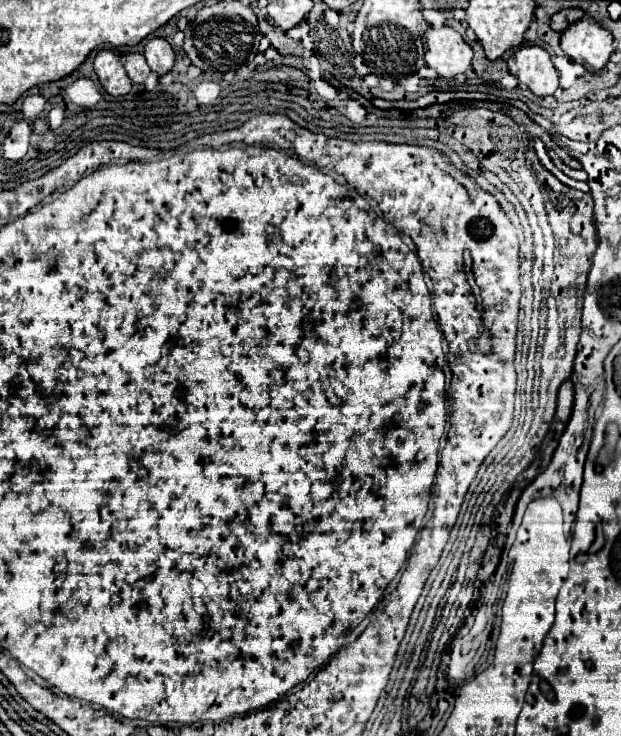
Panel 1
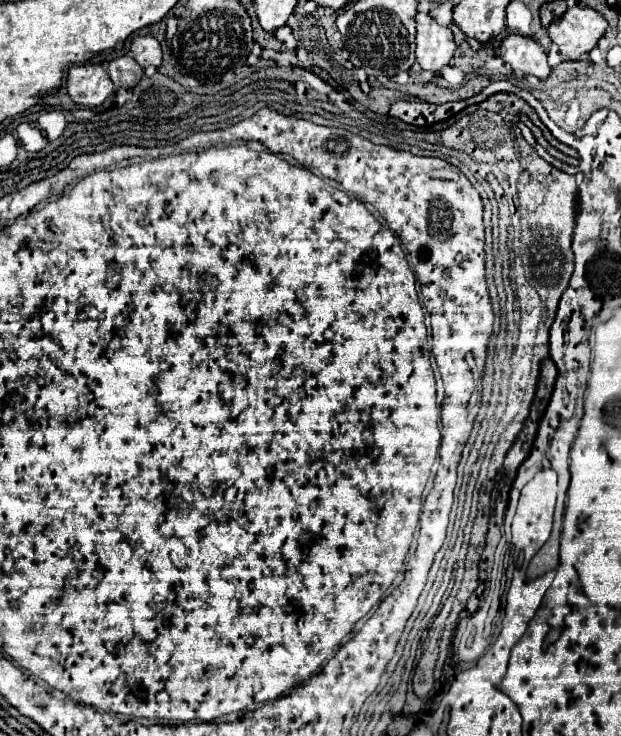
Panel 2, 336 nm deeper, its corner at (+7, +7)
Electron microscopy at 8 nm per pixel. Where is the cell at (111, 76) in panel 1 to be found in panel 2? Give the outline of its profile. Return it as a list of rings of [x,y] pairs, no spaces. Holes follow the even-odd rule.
[[[84,63],[70,67],[66,85],[72,101],[86,107],[102,105],[116,91],[106,69],[98,63]]]

